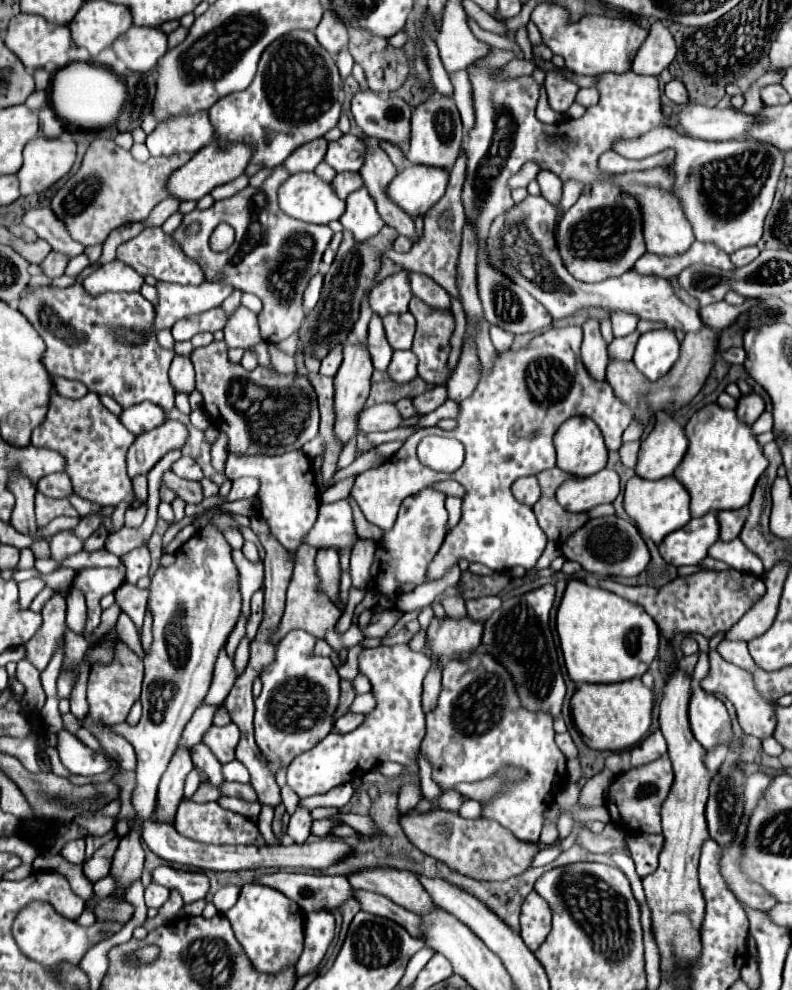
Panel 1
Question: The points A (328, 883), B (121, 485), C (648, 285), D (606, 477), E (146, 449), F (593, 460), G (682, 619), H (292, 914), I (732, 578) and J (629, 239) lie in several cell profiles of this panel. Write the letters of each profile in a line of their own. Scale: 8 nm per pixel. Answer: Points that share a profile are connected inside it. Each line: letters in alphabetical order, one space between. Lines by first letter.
A
B
C
D
E
F
G I
H
J

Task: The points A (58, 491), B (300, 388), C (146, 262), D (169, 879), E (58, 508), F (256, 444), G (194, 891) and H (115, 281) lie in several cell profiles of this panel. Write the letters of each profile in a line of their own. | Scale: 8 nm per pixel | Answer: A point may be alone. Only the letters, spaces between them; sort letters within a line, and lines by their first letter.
A
B F
C
D G
E
H

